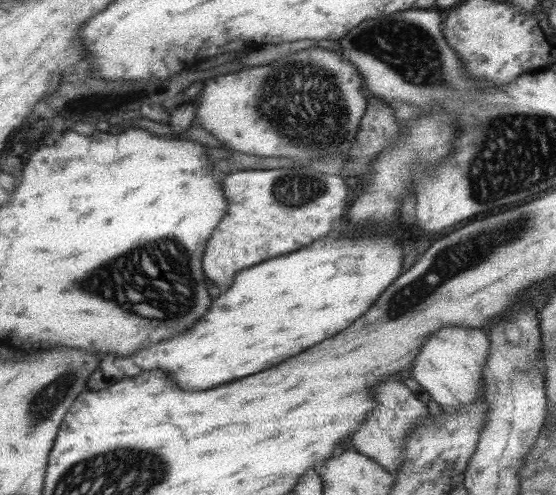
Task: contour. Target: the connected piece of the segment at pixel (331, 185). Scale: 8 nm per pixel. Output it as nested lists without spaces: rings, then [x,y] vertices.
[[[277,168],[277,170],[247,170],[229,174],[223,182],[223,191],[227,200],[225,218],[213,229],[203,251],[203,272],[213,284],[229,286],[233,282],[235,272],[259,264],[261,260],[269,260],[273,256],[281,256],[301,246],[311,244],[313,240],[327,234],[331,224],[343,216],[347,187],[341,176],[337,174],[321,174],[311,168]]]

